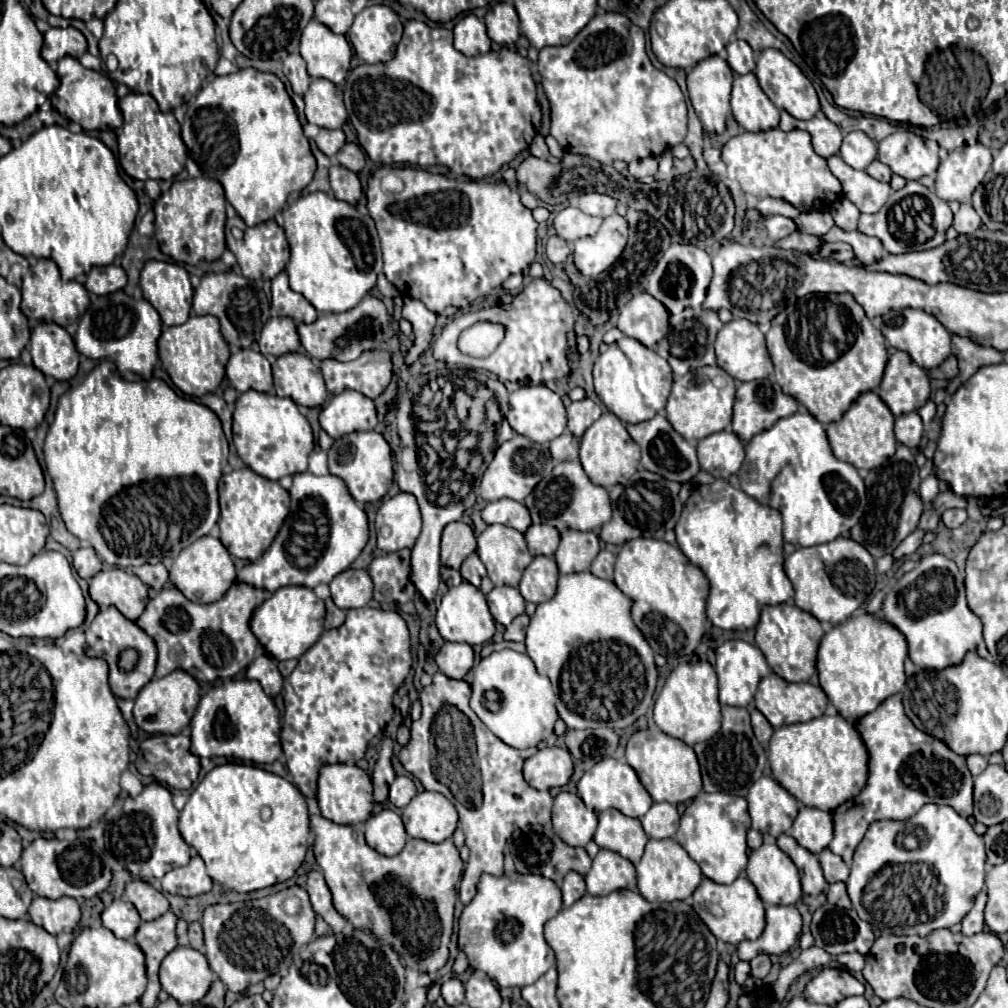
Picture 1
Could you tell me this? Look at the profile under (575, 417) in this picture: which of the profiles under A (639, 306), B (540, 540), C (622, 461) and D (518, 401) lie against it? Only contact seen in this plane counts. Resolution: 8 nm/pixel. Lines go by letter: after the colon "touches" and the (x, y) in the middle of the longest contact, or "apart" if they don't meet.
A: apart
B: apart
C: touches (590, 425)
D: touches (567, 417)

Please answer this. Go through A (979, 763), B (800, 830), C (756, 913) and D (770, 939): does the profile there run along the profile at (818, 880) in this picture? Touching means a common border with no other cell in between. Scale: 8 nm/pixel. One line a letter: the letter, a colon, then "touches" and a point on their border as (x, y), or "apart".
A: apart
B: touches (801, 845)
C: apart
D: apart

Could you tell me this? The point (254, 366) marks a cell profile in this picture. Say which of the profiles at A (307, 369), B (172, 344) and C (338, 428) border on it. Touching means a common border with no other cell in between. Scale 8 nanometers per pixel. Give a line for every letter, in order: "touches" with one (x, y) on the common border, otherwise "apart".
A: touches (272, 375)
B: touches (225, 367)
C: apart

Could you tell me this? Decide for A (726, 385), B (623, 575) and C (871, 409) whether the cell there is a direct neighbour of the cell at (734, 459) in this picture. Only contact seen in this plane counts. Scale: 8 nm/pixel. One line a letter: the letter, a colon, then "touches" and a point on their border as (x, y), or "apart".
A: touches (711, 433)
B: apart
C: apart

